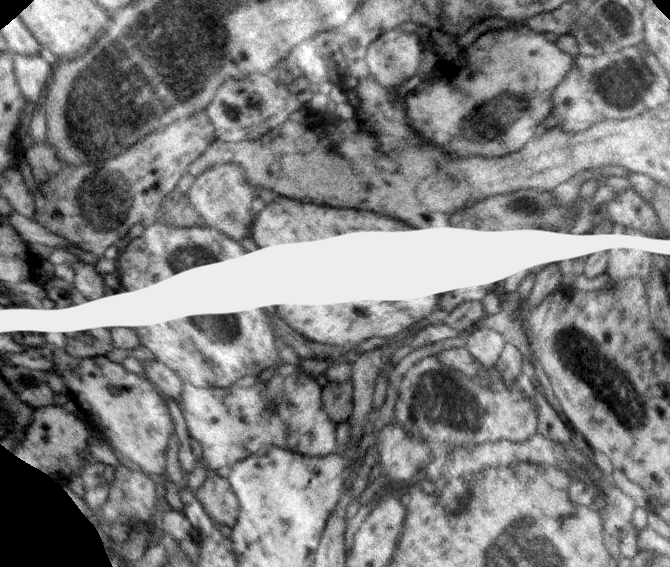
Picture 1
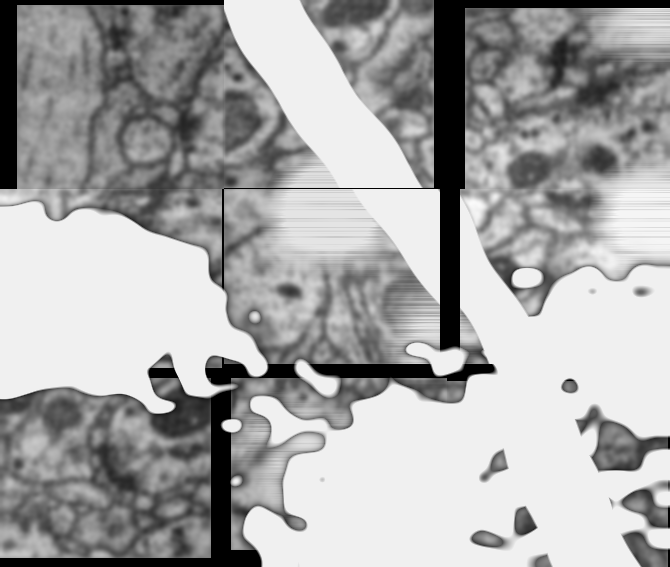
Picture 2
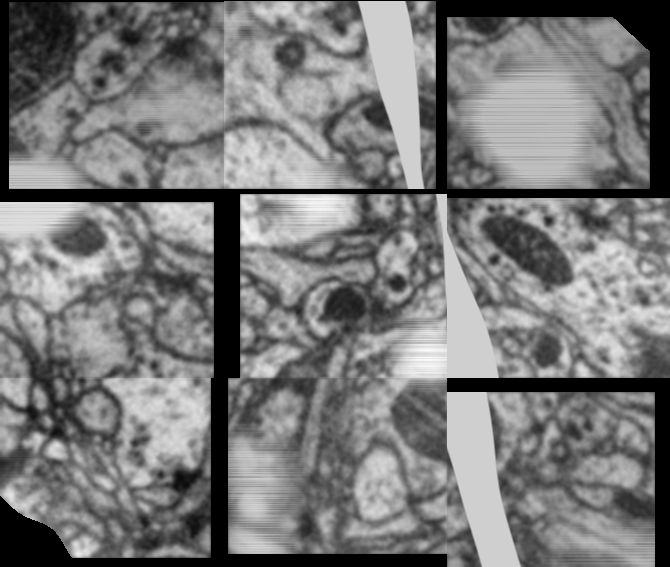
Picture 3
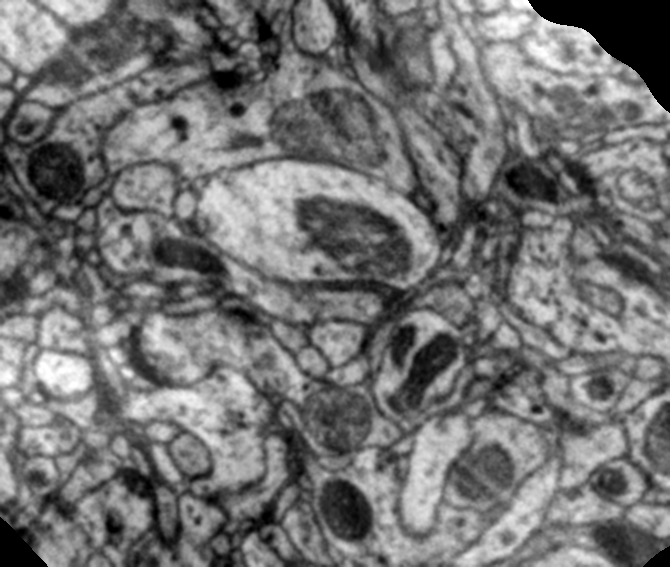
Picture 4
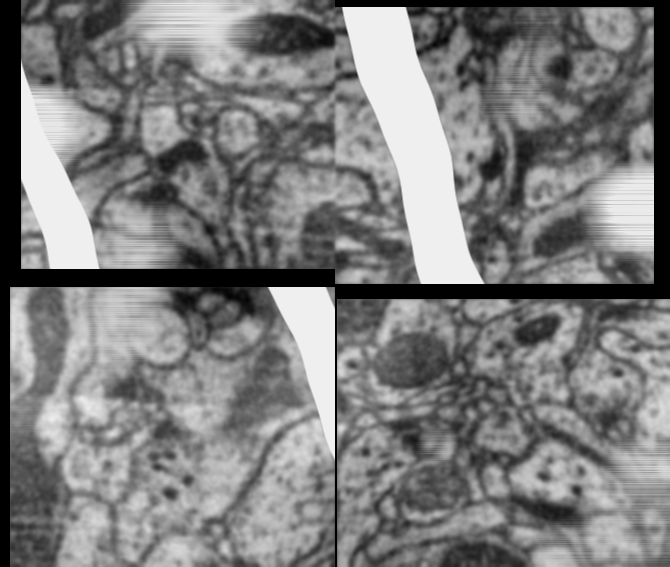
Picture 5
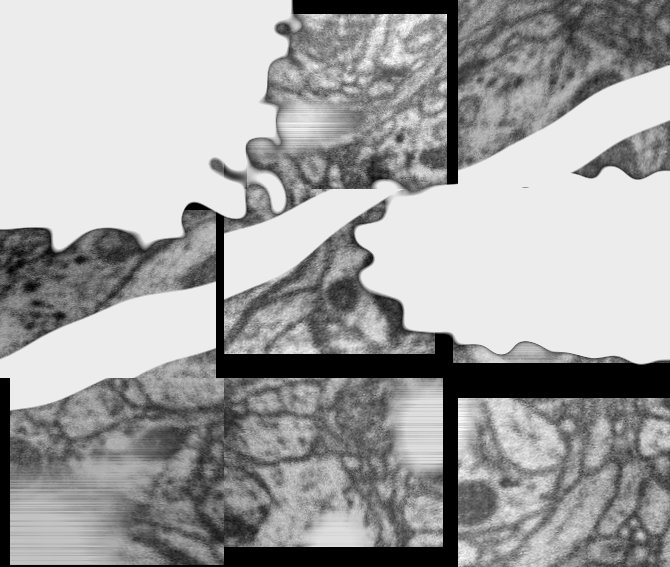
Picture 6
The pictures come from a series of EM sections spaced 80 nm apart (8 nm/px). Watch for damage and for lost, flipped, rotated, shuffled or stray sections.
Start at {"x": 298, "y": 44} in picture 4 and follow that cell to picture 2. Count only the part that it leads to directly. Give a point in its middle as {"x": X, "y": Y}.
{"x": 148, "y": 143}

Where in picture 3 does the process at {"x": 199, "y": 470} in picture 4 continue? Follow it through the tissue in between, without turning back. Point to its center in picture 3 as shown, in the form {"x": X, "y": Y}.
{"x": 94, "y": 411}

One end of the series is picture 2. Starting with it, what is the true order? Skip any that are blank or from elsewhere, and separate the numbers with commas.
2, 1, 3, 5, 6, 4

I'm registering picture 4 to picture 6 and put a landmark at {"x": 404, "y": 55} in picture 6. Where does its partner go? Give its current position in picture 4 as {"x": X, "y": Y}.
{"x": 611, "y": 175}

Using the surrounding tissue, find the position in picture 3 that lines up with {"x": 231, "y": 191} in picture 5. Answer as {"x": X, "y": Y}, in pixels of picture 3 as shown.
{"x": 392, "y": 343}

